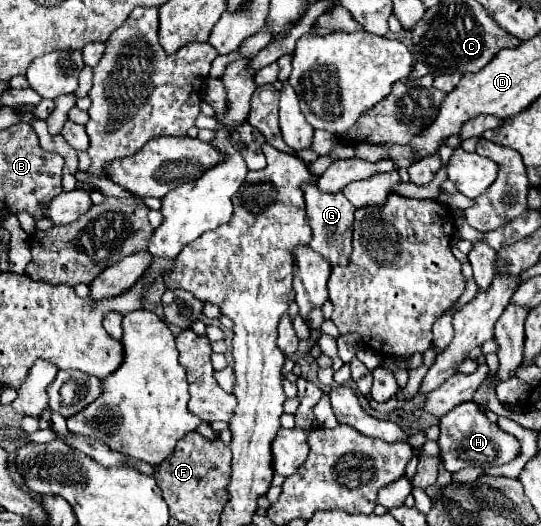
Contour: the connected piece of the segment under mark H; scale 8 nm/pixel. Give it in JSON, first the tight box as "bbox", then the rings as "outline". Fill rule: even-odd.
{"bbox":[437,401,521,473],"outline":[[[473,401],[457,405],[453,411],[440,418],[439,426],[441,433],[437,443],[443,451],[445,469],[449,473],[457,473],[459,469],[465,469],[465,467],[487,469],[493,465],[505,465],[513,461],[521,451],[519,439],[503,431],[497,423],[491,423]]]}

